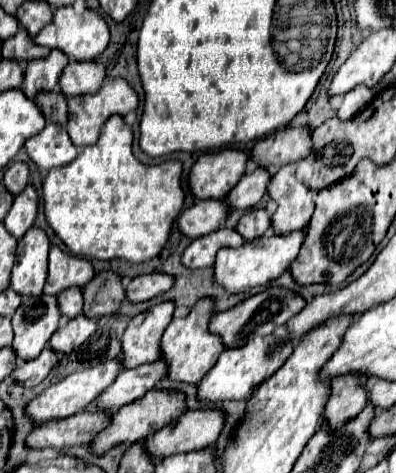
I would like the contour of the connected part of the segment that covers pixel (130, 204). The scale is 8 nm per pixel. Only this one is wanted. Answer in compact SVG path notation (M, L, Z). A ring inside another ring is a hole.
M112 115L104 123L96 145L84 147L70 165L48 171L42 183L46 221L72 255L92 257L100 261L110 261L118 257L130 263L144 263L154 259L166 245L172 223L184 205L184 191L180 187L182 163L164 161L160 165L142 165L132 155L132 139L132 131L122 121L122 117Z

